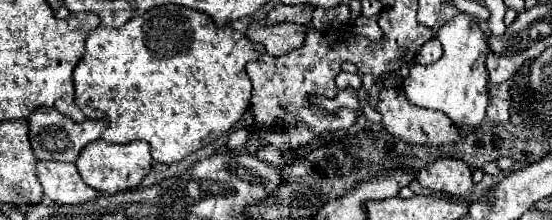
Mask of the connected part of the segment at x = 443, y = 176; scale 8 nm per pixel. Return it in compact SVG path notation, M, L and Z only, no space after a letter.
M437 159L435 163L429 163L417 173L417 181L421 187L447 193L451 197L465 197L473 191L473 177L471 169L459 161L459 159Z

